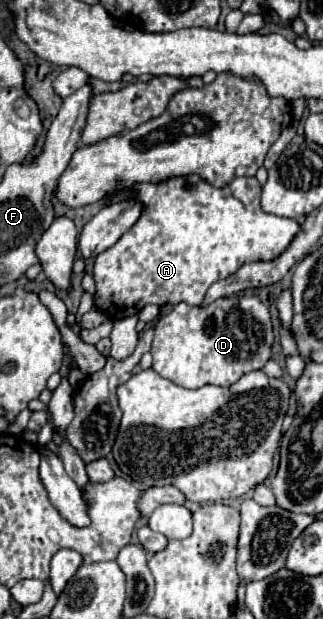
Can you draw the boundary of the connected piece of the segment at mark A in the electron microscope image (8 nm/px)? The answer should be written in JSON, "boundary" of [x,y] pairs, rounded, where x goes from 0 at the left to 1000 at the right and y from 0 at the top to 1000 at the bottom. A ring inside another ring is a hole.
{"boundary":[[[616,283],[529,286],[498,296],[412,296],[399,305],[362,302],[331,315],[337,328],[424,325],[443,331],[443,341],[430,357],[418,357],[412,367],[344,402],[319,405],[294,418],[294,496],[337,515],[362,519],[424,509],[461,489],[492,496],[548,493],[560,486],[579,493],[622,493],[635,470],[659,457],[721,444],[746,428],[777,422],[839,422],[845,415],[864,415],[907,386],[907,376],[920,376],[926,360],[889,351],[820,344],[802,331],[802,315],[808,299],[789,286],[734,286],[690,305],[647,299]]]}

